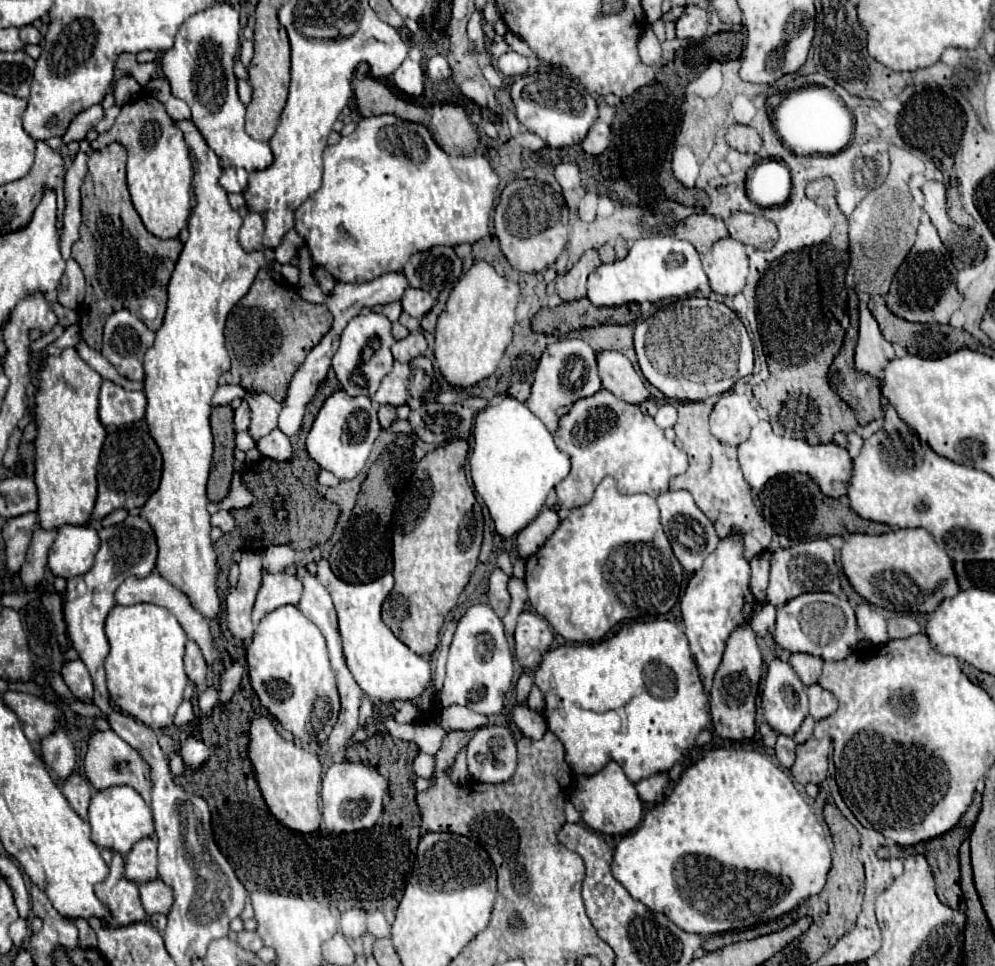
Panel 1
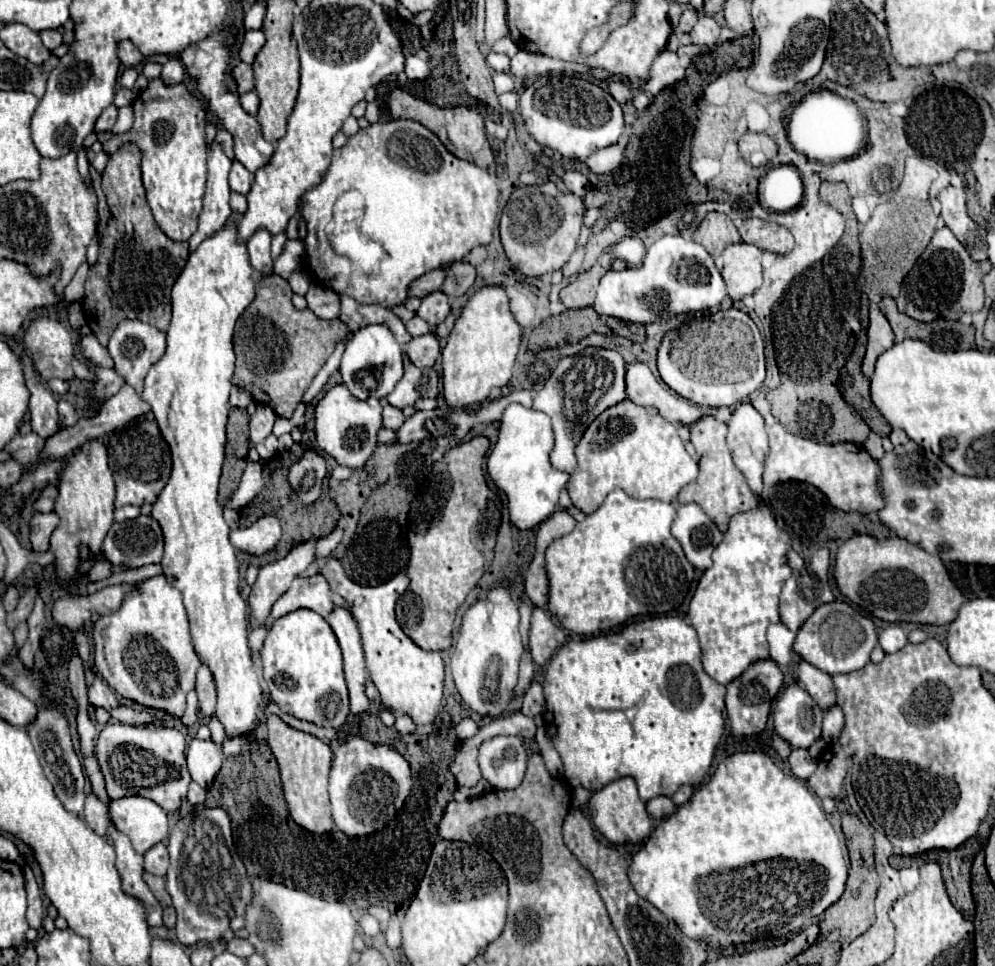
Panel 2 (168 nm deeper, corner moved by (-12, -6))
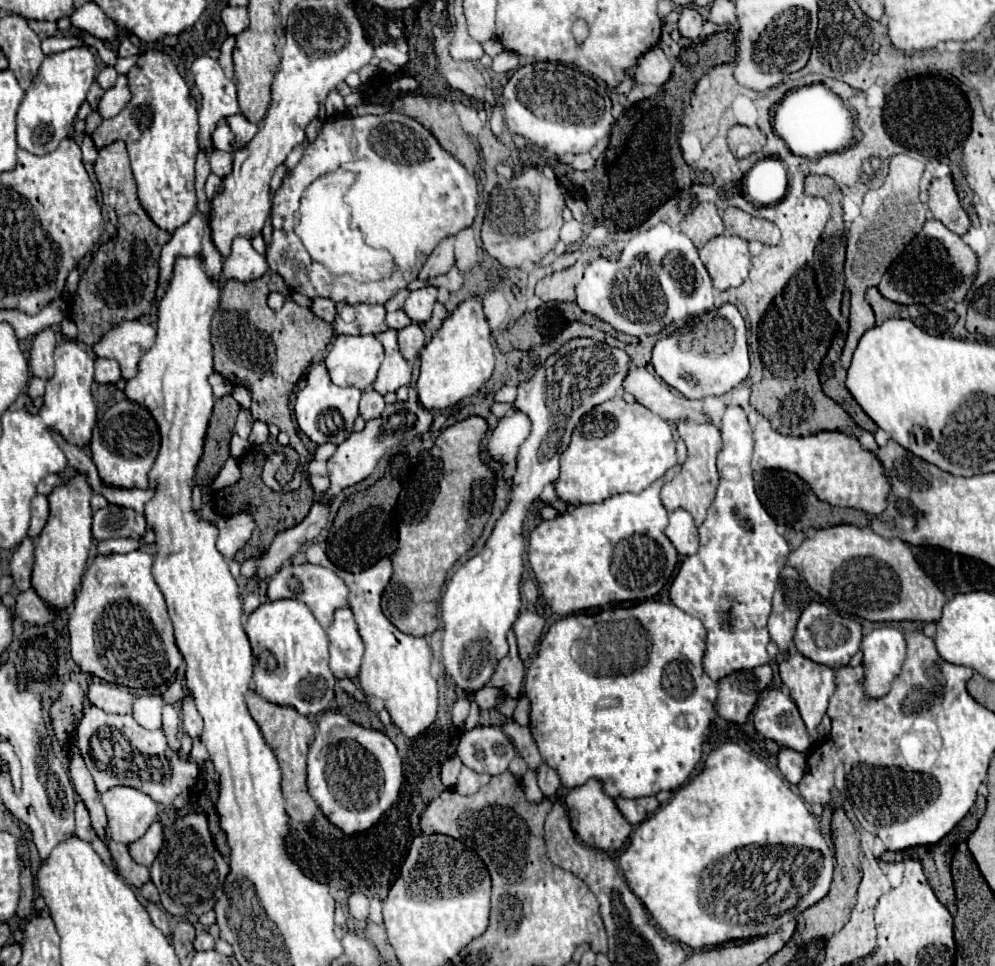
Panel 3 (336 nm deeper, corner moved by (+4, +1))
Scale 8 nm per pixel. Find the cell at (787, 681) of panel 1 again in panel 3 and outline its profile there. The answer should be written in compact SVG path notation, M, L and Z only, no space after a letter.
M766 690L754 712L754 728L784 748L804 752L810 748L810 738L800 712L784 690Z

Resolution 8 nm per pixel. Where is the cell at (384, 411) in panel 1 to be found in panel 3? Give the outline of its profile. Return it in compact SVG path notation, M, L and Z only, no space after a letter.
M374 388L364 390L360 400L360 416L364 420L372 420L372 418L378 418L382 410L384 410L384 398Z

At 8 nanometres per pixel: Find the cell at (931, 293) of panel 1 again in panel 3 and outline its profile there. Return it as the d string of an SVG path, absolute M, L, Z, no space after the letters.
M926 220L924 228L912 238L904 252L892 262L882 276L878 290L884 298L898 304L944 304L948 300L962 302L968 288L976 280L978 260L974 250L940 220Z

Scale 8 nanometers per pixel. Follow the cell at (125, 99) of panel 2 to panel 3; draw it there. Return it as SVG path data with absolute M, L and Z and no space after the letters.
M106 66L106 68L102 68L102 70L100 70L100 74L96 76L96 82L98 82L104 90L108 90L108 88L112 88L112 86L114 86L116 76L118 76L118 72L114 70L114 66Z

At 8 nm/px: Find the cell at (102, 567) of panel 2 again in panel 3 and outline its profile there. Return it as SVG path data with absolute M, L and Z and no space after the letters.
M114 538L114 540L104 540L98 544L98 552L100 554L110 554L110 552L120 552L120 554L126 554L126 552L132 552L132 550L138 550L142 548L146 542L144 538Z

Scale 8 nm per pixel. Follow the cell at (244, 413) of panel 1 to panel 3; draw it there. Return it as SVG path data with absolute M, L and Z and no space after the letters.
M240 410L234 432L236 432L240 438L248 438L248 436L250 436L250 430L252 430L252 424L254 424L254 420L252 420L250 412L248 412L248 410Z

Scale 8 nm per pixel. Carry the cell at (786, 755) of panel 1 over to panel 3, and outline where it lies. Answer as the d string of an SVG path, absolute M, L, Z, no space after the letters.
M782 748L778 752L778 768L782 772L782 776L792 784L792 786L798 786L800 778L804 776L804 770L806 770L806 758L796 752L796 750L790 750L790 748Z

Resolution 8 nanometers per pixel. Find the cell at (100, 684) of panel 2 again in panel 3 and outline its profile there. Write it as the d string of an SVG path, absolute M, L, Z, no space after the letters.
M94 680L88 688L88 700L104 712L112 714L132 714L134 698L136 696L128 688L104 680Z

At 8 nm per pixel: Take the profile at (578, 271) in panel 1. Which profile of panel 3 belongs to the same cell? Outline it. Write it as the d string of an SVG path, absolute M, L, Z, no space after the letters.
M576 264L568 270L554 272L542 278L536 284L536 296L542 298L544 302L574 302L576 300L574 288L582 278L582 272L584 272L584 264Z

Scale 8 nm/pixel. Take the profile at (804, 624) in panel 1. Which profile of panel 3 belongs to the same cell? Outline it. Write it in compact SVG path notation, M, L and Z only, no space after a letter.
M810 602L798 620L796 634L794 634L794 646L798 648L800 654L804 654L806 658L810 658L818 664L840 668L840 666L848 664L850 658L858 652L860 638L862 638L860 622L856 622L852 618L842 618L840 614L828 610L820 602Z

